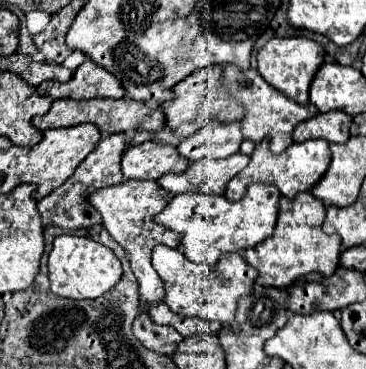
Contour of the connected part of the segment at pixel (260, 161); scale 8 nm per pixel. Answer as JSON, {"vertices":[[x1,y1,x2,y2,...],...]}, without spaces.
{"vertices":[[310,139,310,141,304,141,304,143,292,143,284,153,280,155,274,155,268,147,268,141,260,141,252,153,252,159,248,163,248,167,244,167,230,183,228,183,228,189,226,189,226,197,230,201,238,201,250,183,270,183,270,185,276,185,280,189,280,193,284,197,296,197,296,193,300,191,310,191,326,173,328,165,330,165,330,159,332,159,332,153,330,153,330,147,328,147,328,141,322,141,322,139]]}

